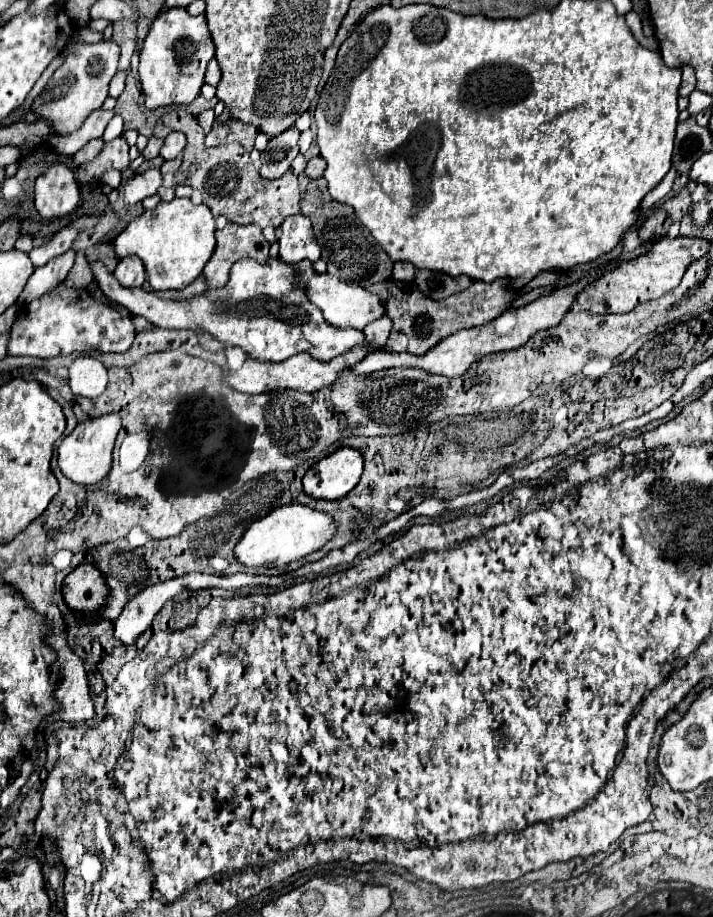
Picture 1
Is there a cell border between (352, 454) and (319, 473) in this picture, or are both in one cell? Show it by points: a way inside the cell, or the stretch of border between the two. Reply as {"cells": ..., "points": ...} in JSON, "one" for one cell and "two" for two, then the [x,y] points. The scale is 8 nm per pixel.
{"cells":"one","points":[[342,457]]}

